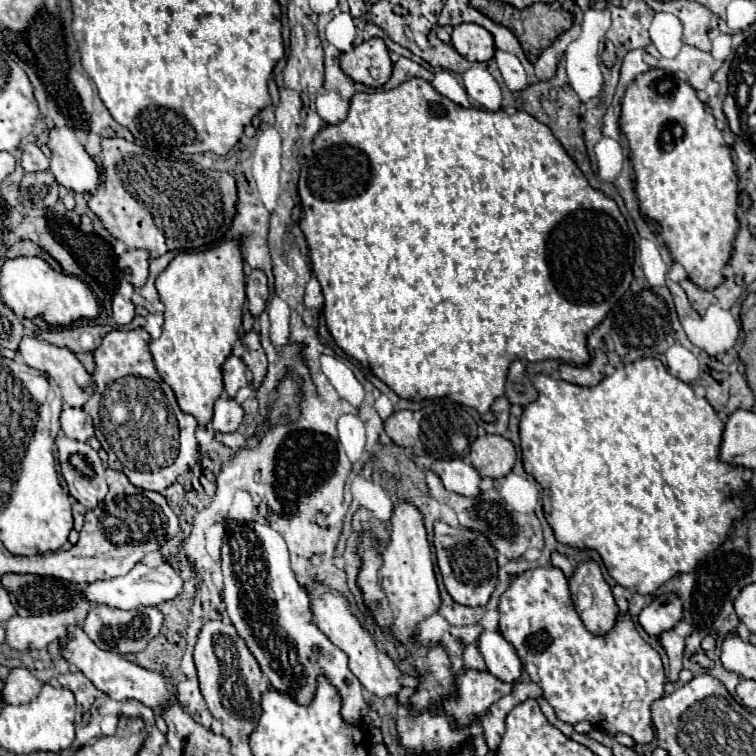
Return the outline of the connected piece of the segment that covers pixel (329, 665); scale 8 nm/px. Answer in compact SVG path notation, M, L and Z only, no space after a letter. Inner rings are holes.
M231 523L223 535L221 567L225 577L223 599L227 615L259 661L269 685L291 693L295 701L311 701L315 677L323 673L339 693L343 693L343 719L361 721L369 711L363 687L347 667L347 655L313 625L309 597L289 567L289 553L283 537L261 523L251 523L249 537L249 523Z

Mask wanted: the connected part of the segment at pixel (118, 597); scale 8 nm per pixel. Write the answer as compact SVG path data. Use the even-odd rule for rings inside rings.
M137 563L127 575L109 581L95 581L87 585L83 591L85 599L89 599L91 603L111 605L117 609L135 609L137 605L159 605L179 597L181 593L183 593L183 579L169 563L161 563L157 567L147 567L145 563Z

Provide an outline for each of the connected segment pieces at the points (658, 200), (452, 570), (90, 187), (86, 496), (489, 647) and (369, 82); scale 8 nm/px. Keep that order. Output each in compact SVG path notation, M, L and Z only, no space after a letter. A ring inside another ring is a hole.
M651 69L643 75L639 75L625 91L625 97L621 101L621 117L619 117L619 123L621 123L621 131L629 143L629 161L631 161L631 167L633 167L633 173L635 173L635 193L639 197L639 211L643 217L655 221L661 225L661 237L667 245L667 249L671 251L673 255L673 261L681 263L687 271L687 277L699 287L699 289L705 289L705 291L713 291L721 281L723 281L723 267L727 265L729 257L731 257L731 251L733 251L733 241L735 241L735 235L737 235L737 229L739 229L739 223L737 223L737 217L735 217L735 209L737 209L737 175L735 175L735 165L733 165L733 159L731 159L731 151L729 151L729 145L725 143L723 139L723 133L715 127L715 119L713 115L707 115L705 113L705 107L703 103L699 101L697 97L697 91L681 77L673 75L673 73L667 73L663 69Z
M437 521L433 531L435 531L433 545L437 541L437 565L447 593L459 605L467 605L467 607L485 605L497 585L495 549L487 543L485 537L481 537L479 533L471 533L469 529L453 529Z
M53 127L49 131L51 149L51 173L57 183L75 193L93 193L99 183L99 171L95 161L87 155L85 147L77 139L71 127Z
M59 435L55 443L61 475L69 485L71 497L87 509L93 509L93 505L99 505L109 491L109 485L105 483L105 467L97 451L89 443L81 443L65 435Z
M483 631L477 647L485 659L487 671L499 681L517 683L521 679L521 661L515 655L515 649L503 641L503 635L499 631Z
M377 37L363 41L353 51L341 55L341 69L345 75L349 75L355 83L367 85L367 87L381 87L391 75L391 59L389 49L385 43Z

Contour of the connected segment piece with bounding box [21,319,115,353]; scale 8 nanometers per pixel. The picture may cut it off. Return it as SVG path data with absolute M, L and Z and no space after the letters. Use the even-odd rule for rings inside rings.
M21 319L21 323L27 331L33 331L47 343L67 345L73 353L95 351L101 345L103 337L115 329L113 325L71 325L59 329L39 329L31 319Z

